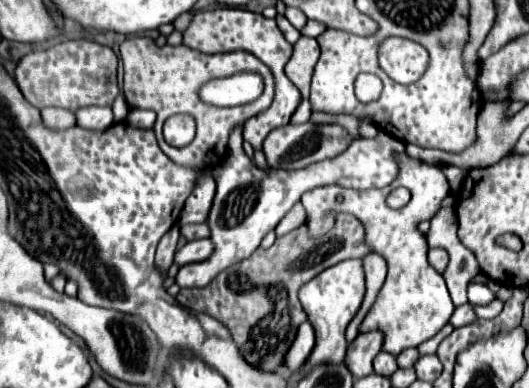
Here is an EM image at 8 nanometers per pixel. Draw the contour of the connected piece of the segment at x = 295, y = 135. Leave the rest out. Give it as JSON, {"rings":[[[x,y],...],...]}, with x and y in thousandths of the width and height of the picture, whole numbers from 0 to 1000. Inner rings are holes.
{"rings":[[[578,314],[578,320],[567,320],[567,325],[544,320],[544,325],[522,330],[507,345],[507,356],[499,361],[495,392],[499,392],[503,412],[514,412],[510,418],[514,433],[563,438],[563,433],[575,433],[590,418],[639,402],[643,392],[650,392],[662,376],[662,366],[665,366],[662,345],[643,325],[597,325],[590,314]]]}

